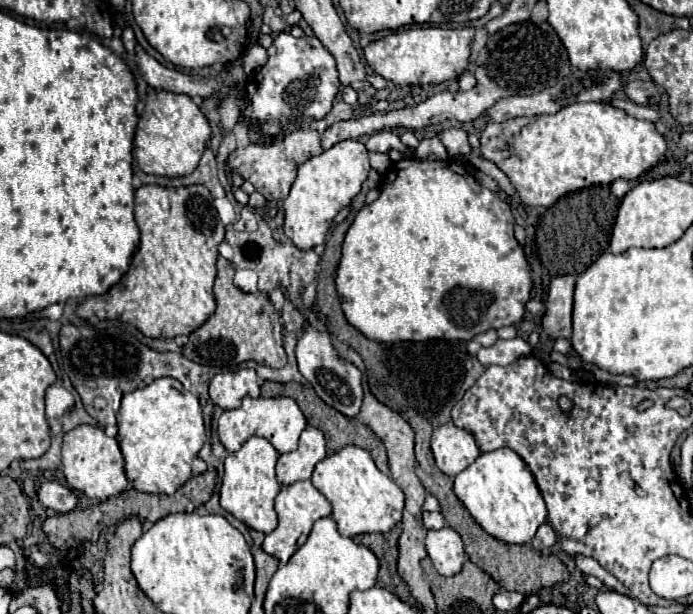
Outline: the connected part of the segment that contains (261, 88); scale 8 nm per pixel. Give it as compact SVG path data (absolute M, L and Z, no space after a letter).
M279 33L267 49L269 61L261 69L261 83L247 93L247 117L267 125L267 135L277 135L289 121L321 119L331 111L331 103L339 91L339 75L335 57L317 37L295 39L291 33Z

